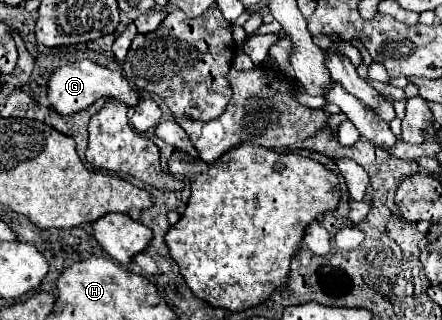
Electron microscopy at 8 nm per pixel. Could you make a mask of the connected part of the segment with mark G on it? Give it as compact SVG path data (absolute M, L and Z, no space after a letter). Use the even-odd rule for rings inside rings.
M79 60L75 64L61 66L49 80L47 98L51 102L51 108L61 116L69 116L79 110L85 110L99 98L115 98L119 102L125 102L127 106L135 106L139 102L139 94L129 86L129 82L121 76L121 72L103 68L91 60Z

